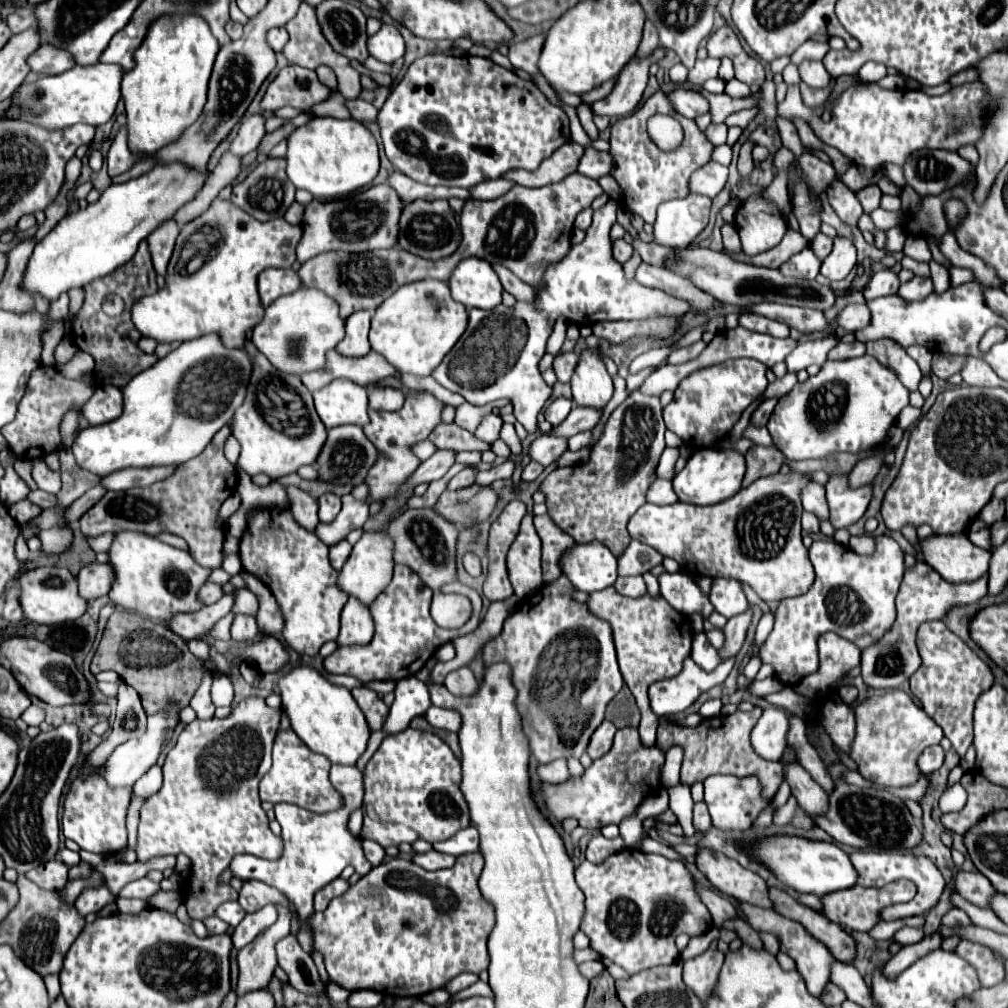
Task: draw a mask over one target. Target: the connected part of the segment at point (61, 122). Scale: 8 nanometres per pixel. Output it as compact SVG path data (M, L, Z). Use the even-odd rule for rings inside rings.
M95 63L95 67L73 67L61 75L39 77L35 83L23 83L11 97L11 105L5 111L5 119L23 119L39 125L47 131L61 131L77 123L103 125L107 123L121 97L123 71L115 65Z

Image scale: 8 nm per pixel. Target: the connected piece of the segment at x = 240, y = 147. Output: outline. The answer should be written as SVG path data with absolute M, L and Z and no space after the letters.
M263 115L247 117L247 119L241 123L239 133L237 133L237 137L233 139L229 151L231 151L233 155L237 155L237 157L245 157L247 153L255 151L257 145L259 145L259 141L261 141L263 135L265 135L263 123L265 123Z

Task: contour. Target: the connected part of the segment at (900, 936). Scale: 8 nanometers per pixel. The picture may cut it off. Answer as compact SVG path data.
M903 927L895 933L895 941L903 946L918 943L925 937L923 927Z

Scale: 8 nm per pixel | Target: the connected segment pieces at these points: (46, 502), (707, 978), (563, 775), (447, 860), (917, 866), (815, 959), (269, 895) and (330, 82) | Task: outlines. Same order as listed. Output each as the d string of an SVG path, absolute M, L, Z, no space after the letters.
M35 489L35 491L29 491L27 499L35 505L39 505L41 509L47 509L47 507L53 507L55 505L55 497L51 493L45 493L41 489Z
M707 949L703 955L687 959L683 965L685 985L705 1003L717 987L719 971L723 965L723 953Z
M559 759L549 765L539 765L537 771L539 771L541 779L549 785L559 785L559 783L565 783L571 779L571 773L567 769L567 759Z
M429 851L429 853L417 853L413 857L413 863L417 863L419 867L427 869L427 871L437 871L437 869L447 869L455 865L455 857L447 855L447 853L439 853L439 851Z
M855 851L851 855L851 863L855 865L855 869L859 871L859 883L861 885L869 885L869 887L883 887L887 883L893 883L897 879L909 879L917 885L917 895L903 905L891 905L887 907L887 911L883 911L883 919L885 921L895 921L895 919L905 919L905 917L913 917L913 915L925 915L931 907L937 905L939 895L943 893L945 887L945 879L941 875L941 871L937 869L937 865L921 855L911 855L911 853L889 853L889 851Z
M741 903L741 907L743 907L743 911L745 911L745 915L755 931L769 931L769 933L777 935L777 939L781 943L781 951L787 953L797 963L797 971L803 975L803 979L807 983L807 991L813 997L821 999L823 989L827 985L827 979L831 975L831 965L835 963L835 957L831 955L831 951L823 943L819 943L815 937L811 937L811 933L801 923L779 915L777 911L763 911L761 907L751 907L745 903Z
M259 881L243 883L243 889L239 893L239 905L243 907L245 913L255 912L269 903L280 903L289 907L288 899L277 889L267 887L265 883L259 883Z
M317 67L315 71L317 71L317 77L319 77L327 87L331 87L331 89L337 87L337 79L335 79L335 73L331 71L331 67Z

